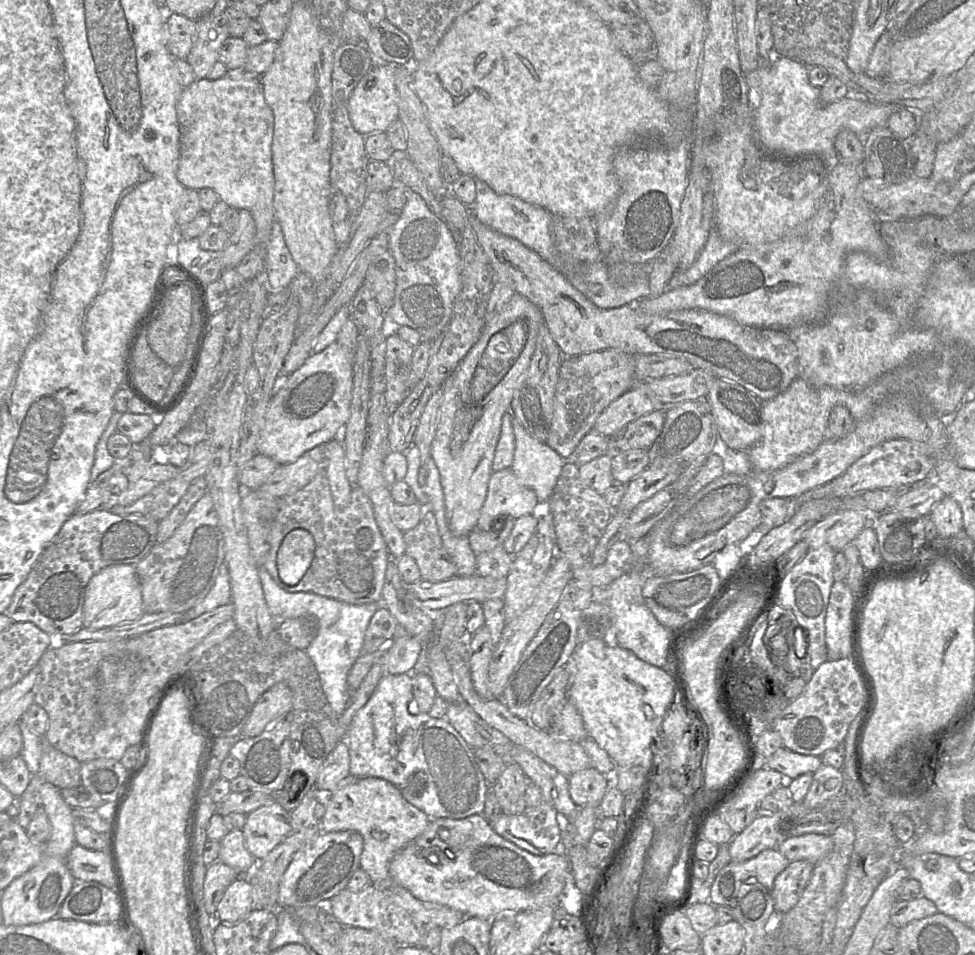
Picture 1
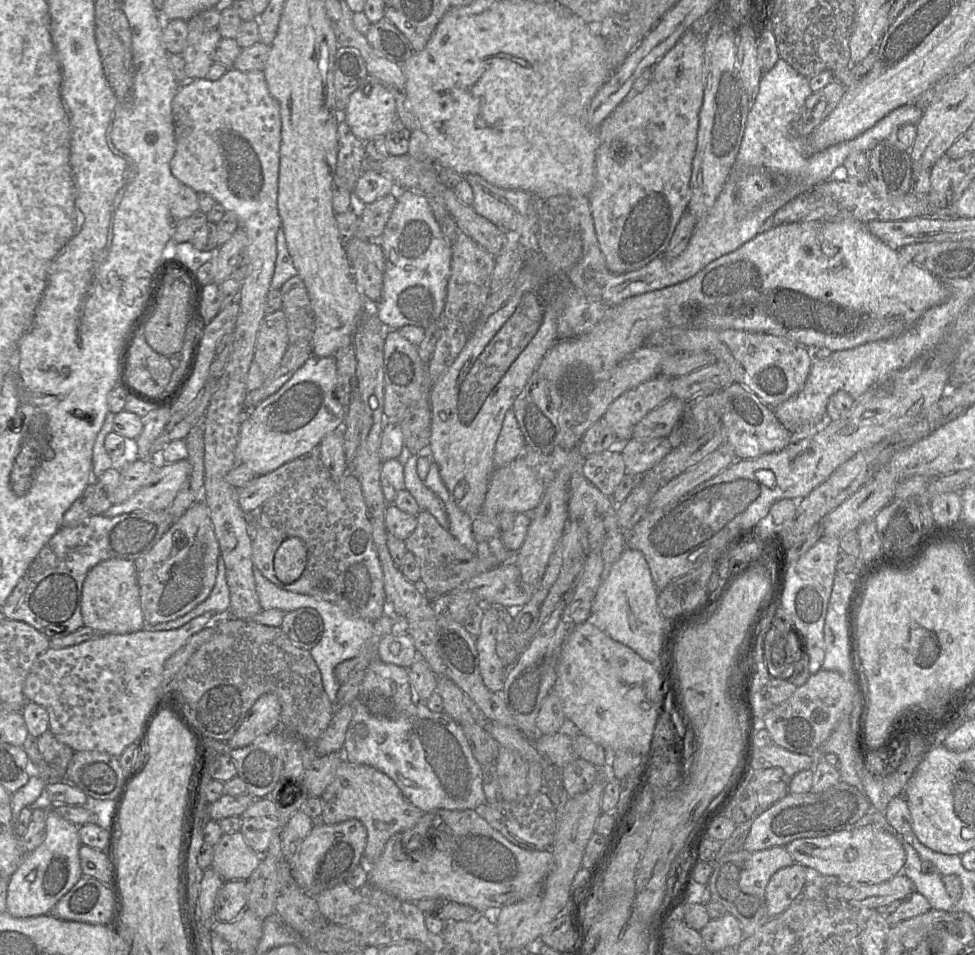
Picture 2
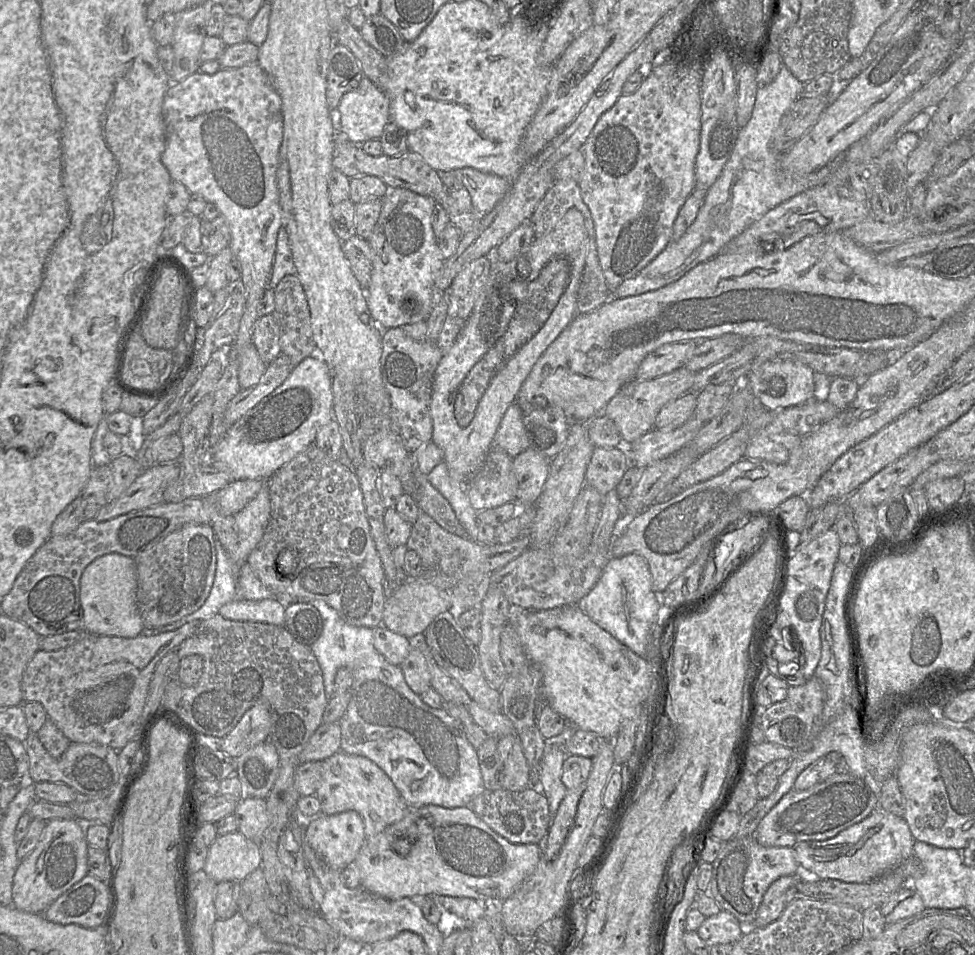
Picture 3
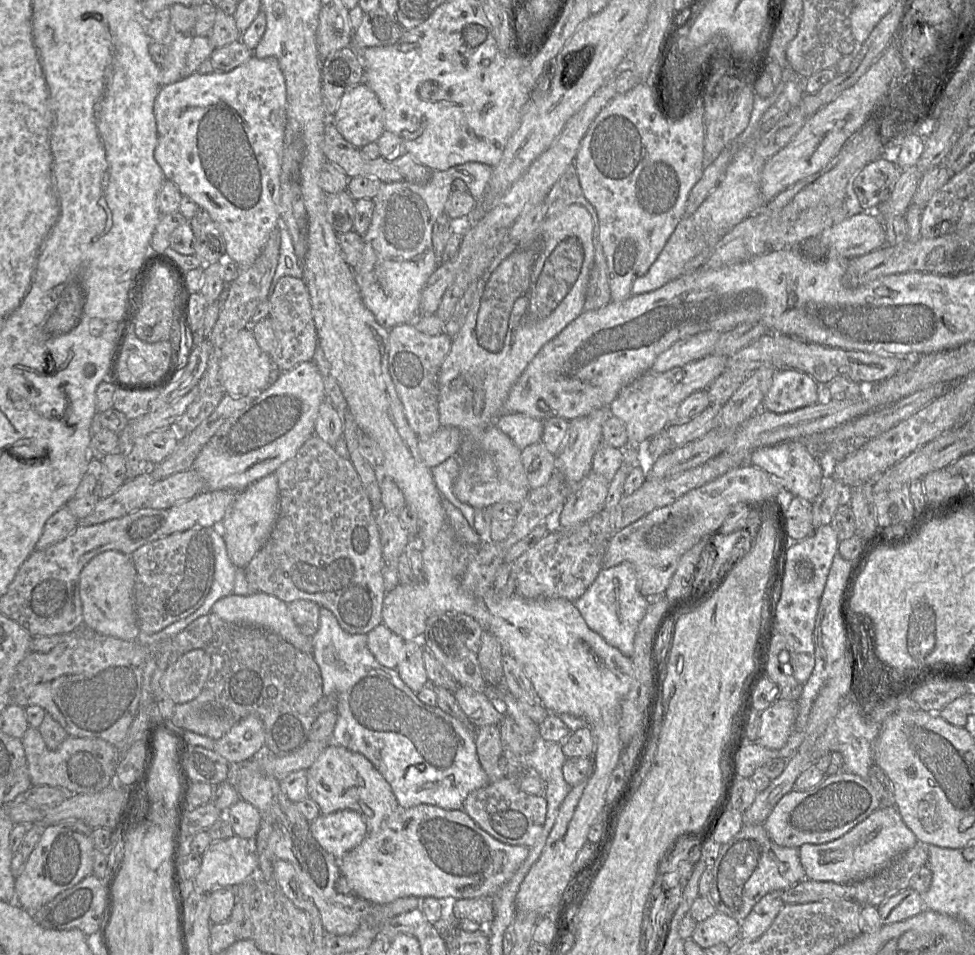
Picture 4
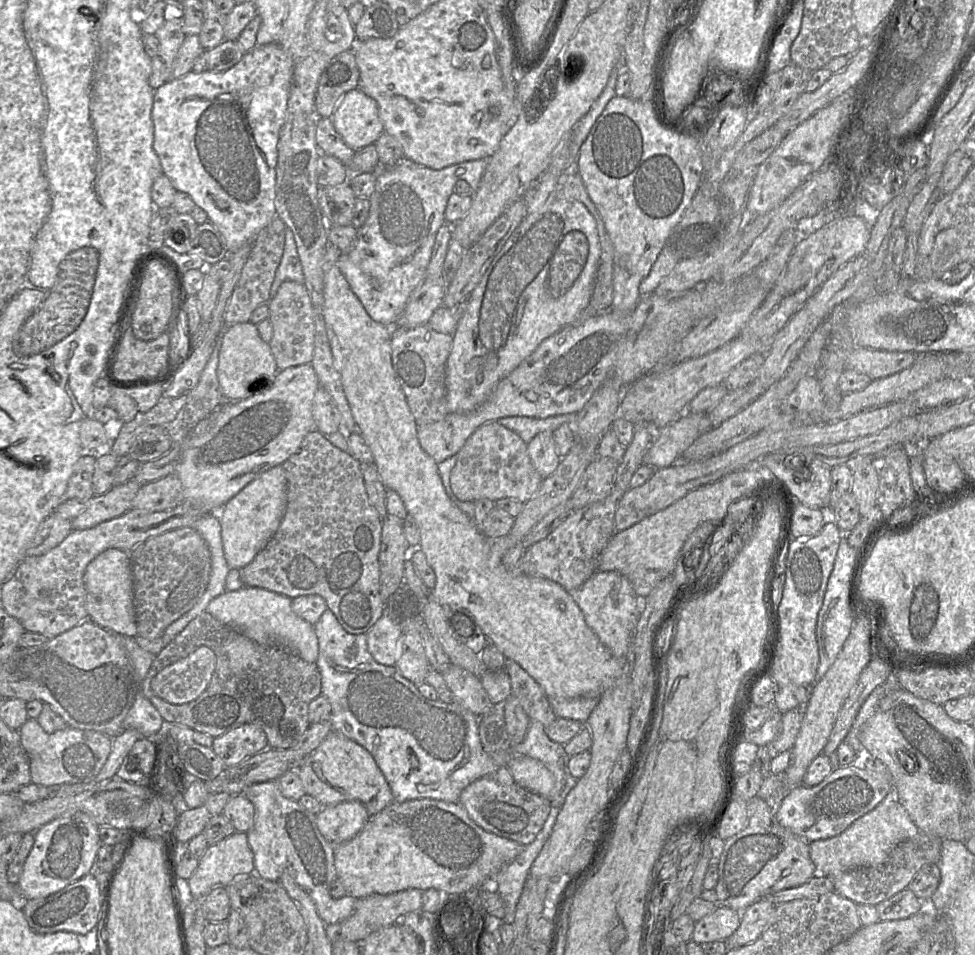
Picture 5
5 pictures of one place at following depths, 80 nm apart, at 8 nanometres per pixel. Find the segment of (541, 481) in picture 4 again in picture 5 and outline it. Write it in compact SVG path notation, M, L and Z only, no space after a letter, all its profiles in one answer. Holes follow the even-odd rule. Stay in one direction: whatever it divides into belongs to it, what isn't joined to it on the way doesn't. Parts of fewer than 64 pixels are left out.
M545 431L537 434L527 447L531 462L543 479L549 477L561 461L561 456L556 451L552 432Z

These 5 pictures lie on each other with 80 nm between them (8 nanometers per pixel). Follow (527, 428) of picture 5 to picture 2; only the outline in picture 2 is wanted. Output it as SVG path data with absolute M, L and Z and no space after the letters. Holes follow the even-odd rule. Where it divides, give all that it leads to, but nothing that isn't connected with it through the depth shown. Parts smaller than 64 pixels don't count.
M509 409L504 417L502 428L494 450L495 467L503 467L521 456L526 448L525 438L514 410Z

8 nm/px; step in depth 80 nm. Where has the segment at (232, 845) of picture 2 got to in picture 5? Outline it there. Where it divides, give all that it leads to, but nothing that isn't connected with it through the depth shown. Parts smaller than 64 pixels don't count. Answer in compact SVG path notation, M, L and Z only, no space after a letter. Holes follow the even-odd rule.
M235 831L225 839L209 845L203 856L199 859L198 867L188 879L193 898L203 898L214 887L226 887L236 877L250 874L254 867L254 856L249 846L247 834Z

